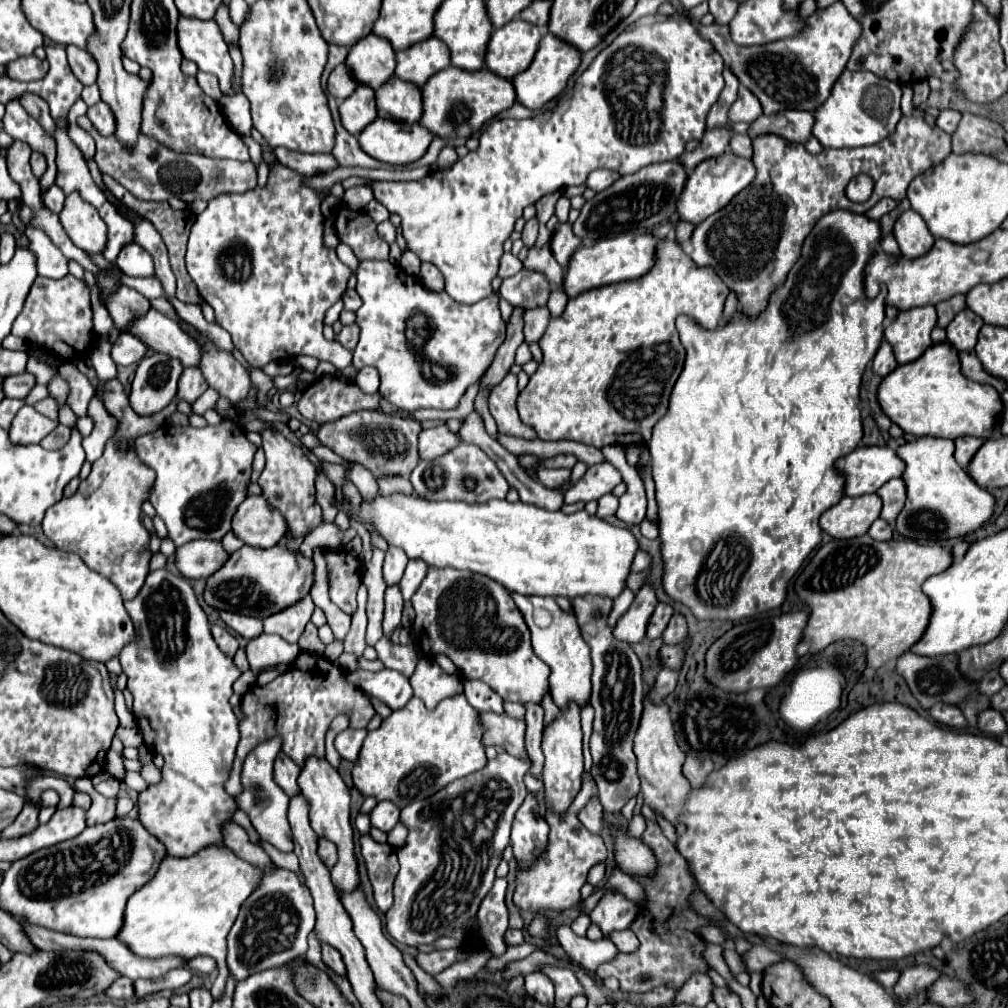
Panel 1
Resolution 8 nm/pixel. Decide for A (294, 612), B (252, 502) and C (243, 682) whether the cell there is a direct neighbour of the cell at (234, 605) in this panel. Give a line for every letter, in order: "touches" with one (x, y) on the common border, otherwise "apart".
A: touches (286, 607)
B: touches (260, 547)
C: apart

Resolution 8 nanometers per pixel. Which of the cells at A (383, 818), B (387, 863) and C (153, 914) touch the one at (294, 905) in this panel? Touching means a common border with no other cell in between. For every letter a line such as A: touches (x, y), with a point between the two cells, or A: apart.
A: apart
B: apart
C: touches (235, 920)

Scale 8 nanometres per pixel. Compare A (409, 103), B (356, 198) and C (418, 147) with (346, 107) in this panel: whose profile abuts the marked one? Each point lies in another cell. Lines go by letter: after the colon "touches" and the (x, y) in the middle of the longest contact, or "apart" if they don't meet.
A: touches (376, 103)
B: apart
C: touches (367, 126)

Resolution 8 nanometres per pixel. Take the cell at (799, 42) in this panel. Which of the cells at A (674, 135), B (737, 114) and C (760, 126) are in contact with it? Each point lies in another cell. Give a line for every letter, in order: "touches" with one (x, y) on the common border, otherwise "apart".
A: touches (710, 42)
B: touches (754, 96)
C: touches (786, 109)

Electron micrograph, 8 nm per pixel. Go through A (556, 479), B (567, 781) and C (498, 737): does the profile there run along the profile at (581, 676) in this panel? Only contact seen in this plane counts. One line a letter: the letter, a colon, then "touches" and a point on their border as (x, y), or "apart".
A: apart
B: touches (568, 707)
C: apart

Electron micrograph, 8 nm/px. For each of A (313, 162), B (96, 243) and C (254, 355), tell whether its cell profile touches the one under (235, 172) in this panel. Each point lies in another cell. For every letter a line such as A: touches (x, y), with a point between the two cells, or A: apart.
A: apart
B: apart
C: touches (233, 193)

